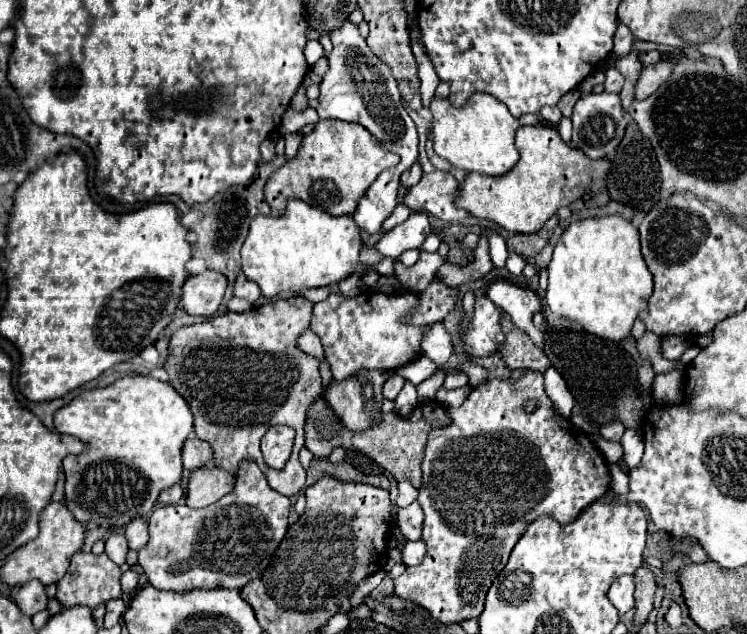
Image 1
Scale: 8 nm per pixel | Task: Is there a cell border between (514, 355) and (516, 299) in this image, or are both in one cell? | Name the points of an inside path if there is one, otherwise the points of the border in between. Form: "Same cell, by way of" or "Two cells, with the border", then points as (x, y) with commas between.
Two cells, with the border (503, 313), (509, 314), (512, 322), (526, 332), (533, 341), (538, 343)

